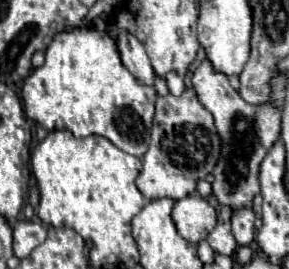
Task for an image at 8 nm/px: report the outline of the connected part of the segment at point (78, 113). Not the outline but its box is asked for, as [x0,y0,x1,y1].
[21,28,157,158]

